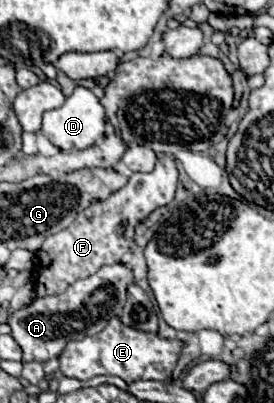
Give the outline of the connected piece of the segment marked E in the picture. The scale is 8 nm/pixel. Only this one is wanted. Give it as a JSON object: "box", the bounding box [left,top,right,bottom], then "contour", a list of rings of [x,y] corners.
{"box":[59,316,181,384],"contour":[[[117,316],[109,318],[105,330],[81,342],[69,342],[59,356],[59,370],[67,378],[89,380],[93,376],[121,376],[127,384],[135,380],[169,380],[181,352],[179,340],[163,340],[157,334],[123,326]]]}

